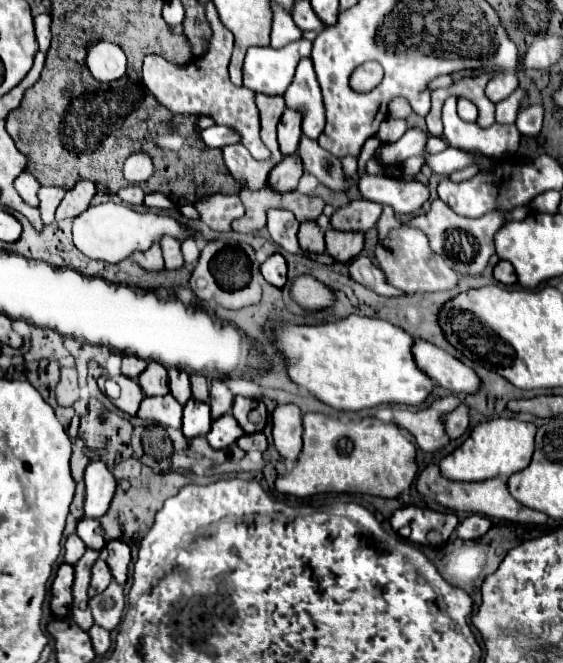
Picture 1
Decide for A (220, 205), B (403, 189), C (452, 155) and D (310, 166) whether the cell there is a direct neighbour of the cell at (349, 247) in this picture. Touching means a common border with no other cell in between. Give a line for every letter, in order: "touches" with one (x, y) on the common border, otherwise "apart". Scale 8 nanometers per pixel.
A: apart
B: apart
C: apart
D: apart

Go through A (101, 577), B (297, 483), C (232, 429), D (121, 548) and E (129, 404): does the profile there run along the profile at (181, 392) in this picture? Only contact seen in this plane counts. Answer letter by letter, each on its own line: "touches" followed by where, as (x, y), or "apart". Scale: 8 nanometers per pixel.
A: apart
B: apart
C: apart
D: apart
E: apart

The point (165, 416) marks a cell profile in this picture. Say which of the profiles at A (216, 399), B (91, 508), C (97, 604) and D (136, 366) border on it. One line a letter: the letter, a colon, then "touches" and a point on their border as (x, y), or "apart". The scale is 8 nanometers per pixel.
A: apart
B: apart
C: apart
D: apart

